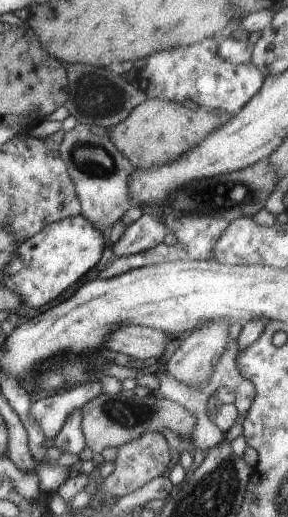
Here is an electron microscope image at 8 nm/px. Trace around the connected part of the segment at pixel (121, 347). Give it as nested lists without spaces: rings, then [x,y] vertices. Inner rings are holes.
[[[120,326],[114,330],[103,343],[103,347],[123,353],[132,359],[148,359],[163,355],[164,345],[170,341],[162,330],[146,326]]]

